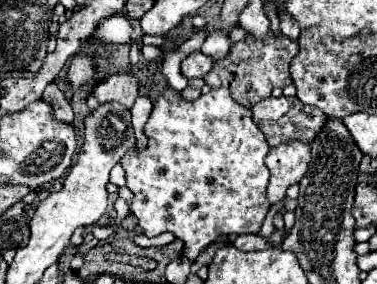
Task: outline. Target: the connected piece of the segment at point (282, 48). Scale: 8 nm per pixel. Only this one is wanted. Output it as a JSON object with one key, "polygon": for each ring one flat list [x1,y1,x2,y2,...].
{"polygon":[[272,32,268,34,268,38,264,42,256,42,252,36,246,36,244,40,236,42,230,50,230,54,224,58,224,60,218,60,214,62,214,68,210,72,210,76,206,76,206,84,210,88,220,88,220,86,226,86,232,94,232,98,246,106,246,108,252,108,254,104,258,104,260,100,268,98,272,94,272,88,280,86,288,86,292,84,292,78,290,78,290,62,292,58,298,54,298,44,288,40,286,36,284,38,276,38]]}

